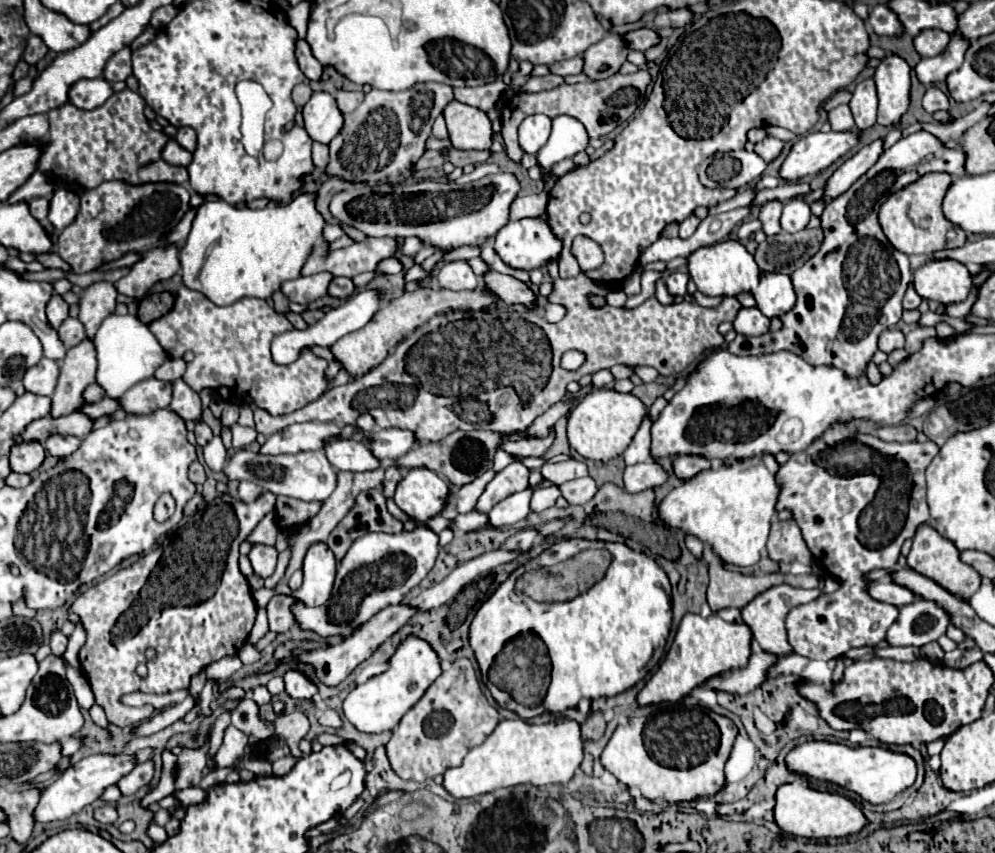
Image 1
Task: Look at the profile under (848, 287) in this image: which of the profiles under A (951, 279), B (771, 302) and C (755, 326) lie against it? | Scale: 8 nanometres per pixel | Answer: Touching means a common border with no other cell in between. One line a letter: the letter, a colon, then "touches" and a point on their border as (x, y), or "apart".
A: touches (912, 276)
B: touches (794, 294)
C: touches (752, 336)

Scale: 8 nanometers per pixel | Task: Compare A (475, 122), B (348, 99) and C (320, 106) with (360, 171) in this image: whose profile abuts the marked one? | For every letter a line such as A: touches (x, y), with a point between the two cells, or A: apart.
A: touches (447, 104)
B: touches (357, 106)
C: touches (340, 131)

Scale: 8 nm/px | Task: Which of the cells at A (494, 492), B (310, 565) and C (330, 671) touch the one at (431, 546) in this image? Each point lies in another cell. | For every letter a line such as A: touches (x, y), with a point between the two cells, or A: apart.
A: apart
B: touches (330, 595)
C: touches (380, 611)

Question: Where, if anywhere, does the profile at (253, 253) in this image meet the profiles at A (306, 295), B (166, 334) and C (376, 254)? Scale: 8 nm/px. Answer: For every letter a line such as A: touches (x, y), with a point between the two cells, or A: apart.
A: touches (288, 281)
B: touches (216, 303)
C: touches (309, 256)

